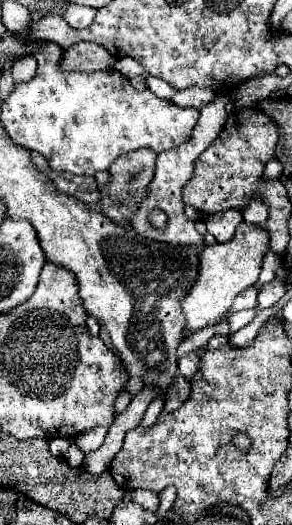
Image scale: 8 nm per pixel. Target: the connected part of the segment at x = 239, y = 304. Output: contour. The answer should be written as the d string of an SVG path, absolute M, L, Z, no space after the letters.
M251 286L251 288L247 288L247 290L243 290L243 292L235 298L233 306L227 310L227 314L225 314L225 318L221 318L221 322L227 322L227 318L229 318L231 314L239 312L239 310L249 310L249 308L255 308L255 306L257 306L257 290Z

